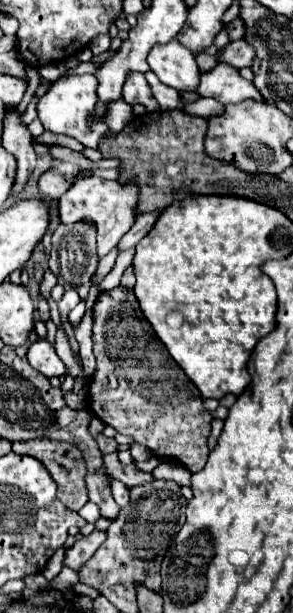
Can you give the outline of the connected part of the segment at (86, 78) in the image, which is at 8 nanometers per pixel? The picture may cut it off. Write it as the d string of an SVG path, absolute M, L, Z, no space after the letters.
M71 74L71 76L63 76L57 82L53 82L47 94L39 98L37 118L41 120L43 128L49 132L73 136L83 146L97 148L99 140L109 128L101 120L91 120L91 116L95 114L95 104L97 104L97 78L93 74L83 74L83 76Z

